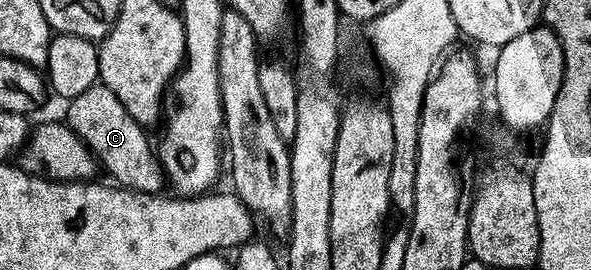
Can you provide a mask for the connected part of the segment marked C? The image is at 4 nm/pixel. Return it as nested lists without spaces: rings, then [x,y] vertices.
[[[101,82],[89,86],[85,94],[77,94],[66,105],[67,117],[65,123],[72,128],[77,135],[86,142],[94,154],[96,161],[112,176],[120,188],[132,188],[134,192],[162,193],[165,188],[163,165],[159,163],[156,149],[147,141],[144,125],[137,123],[121,106],[121,98],[113,94]]]

